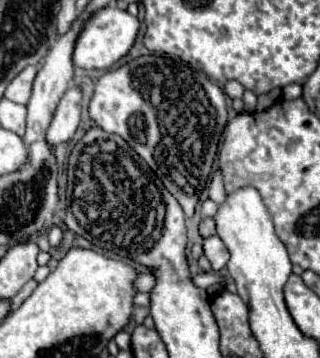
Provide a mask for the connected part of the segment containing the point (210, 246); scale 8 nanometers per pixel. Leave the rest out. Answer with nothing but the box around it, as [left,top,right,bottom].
[204,236,230,272]

